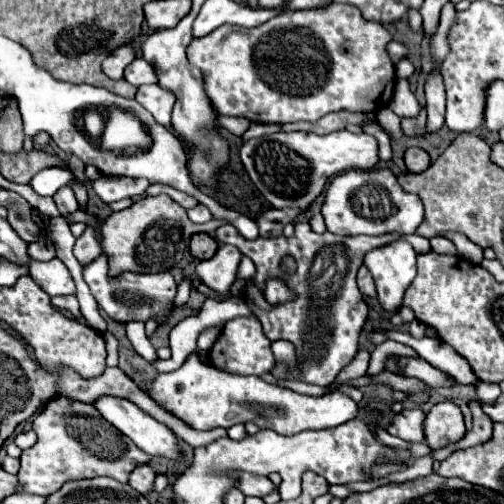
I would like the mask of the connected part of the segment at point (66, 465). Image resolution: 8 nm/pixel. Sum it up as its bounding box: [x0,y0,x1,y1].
[17,396,149,496]

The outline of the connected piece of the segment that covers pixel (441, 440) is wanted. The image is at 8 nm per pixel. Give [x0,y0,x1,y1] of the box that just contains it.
[425,402,465,448]

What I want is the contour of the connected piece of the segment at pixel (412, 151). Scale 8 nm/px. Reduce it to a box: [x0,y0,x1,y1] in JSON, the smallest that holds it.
[405,148,431,172]

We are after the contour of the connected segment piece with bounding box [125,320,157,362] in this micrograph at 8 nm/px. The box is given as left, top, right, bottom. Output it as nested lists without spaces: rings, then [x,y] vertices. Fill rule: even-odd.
[[[137,320],[127,322],[127,324],[125,324],[125,336],[127,336],[129,342],[133,344],[135,352],[141,354],[145,360],[151,362],[151,360],[157,358],[155,348],[149,344],[149,340],[147,340],[147,336],[145,336],[145,324],[143,324],[143,322],[137,322]]]

